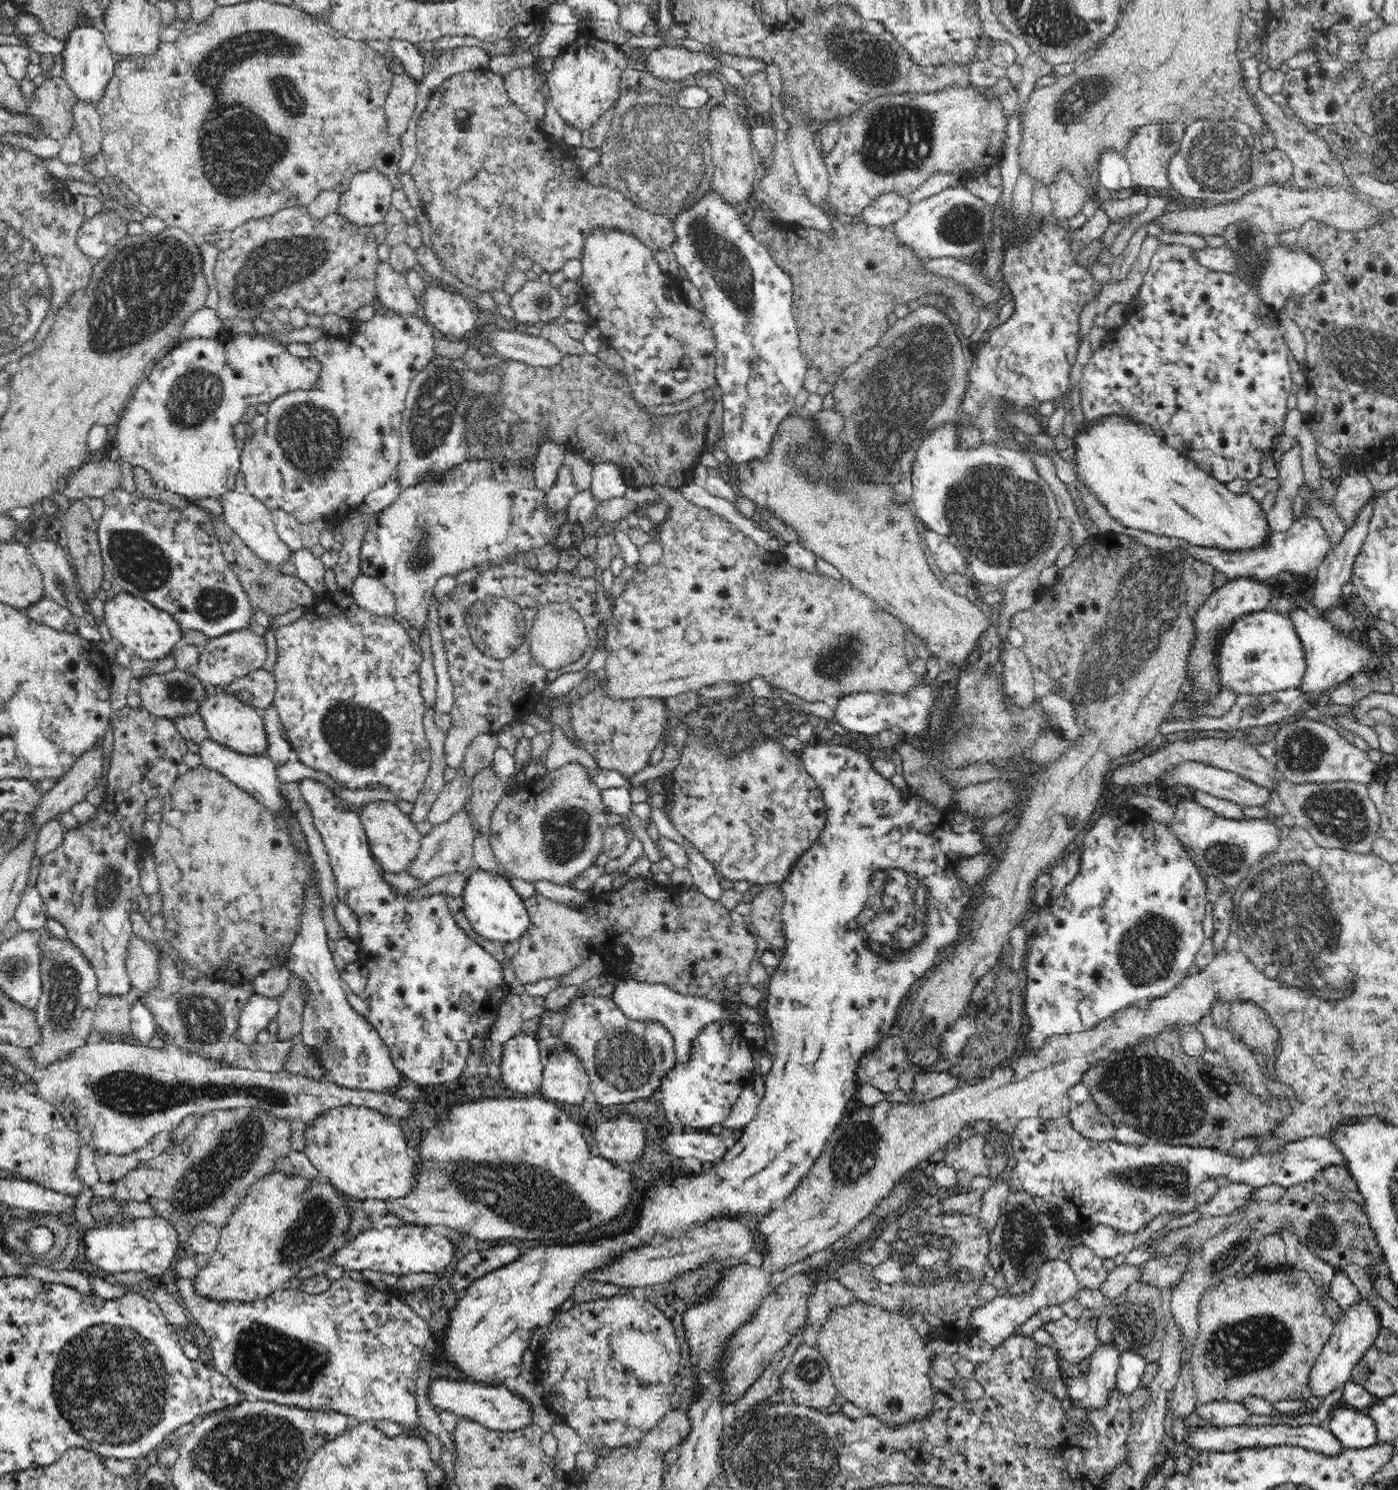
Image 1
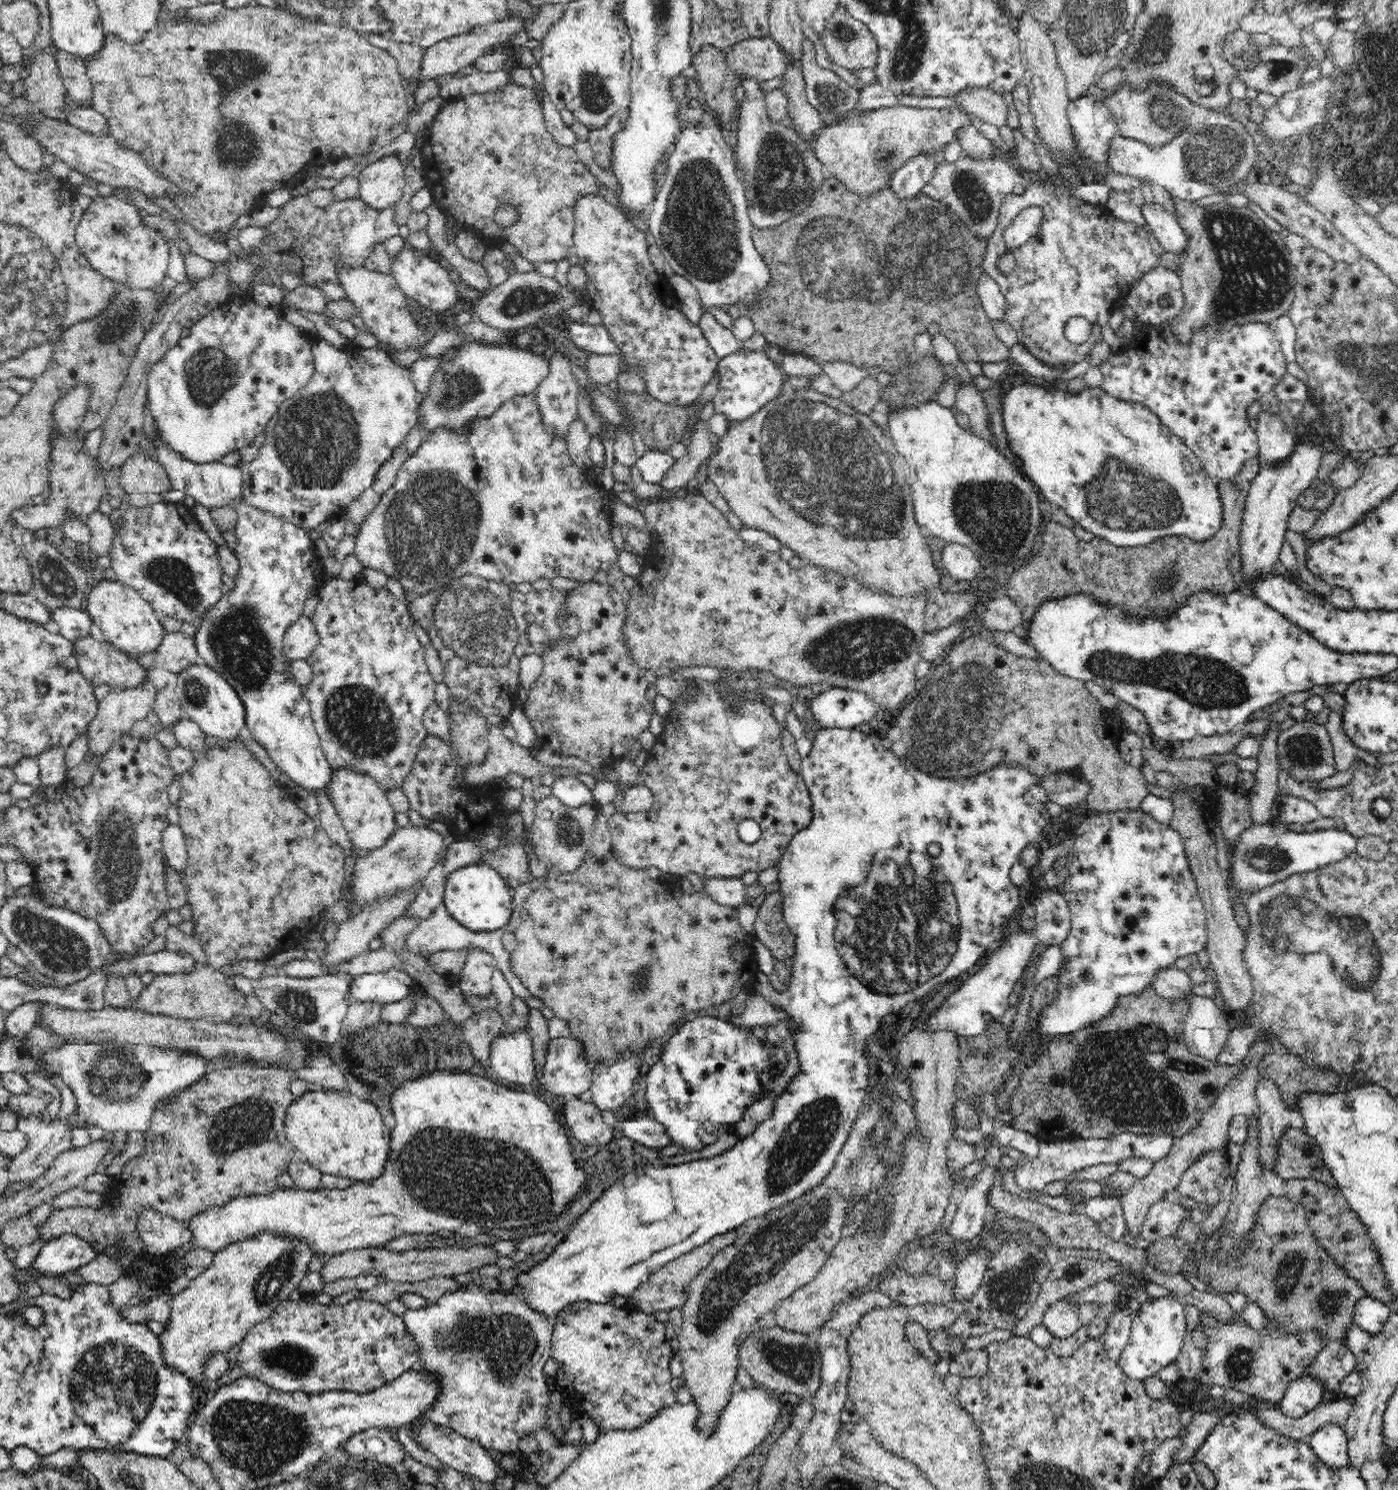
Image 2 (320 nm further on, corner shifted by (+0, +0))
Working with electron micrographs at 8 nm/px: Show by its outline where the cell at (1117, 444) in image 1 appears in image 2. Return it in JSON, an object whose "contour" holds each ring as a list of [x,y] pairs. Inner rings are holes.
{"contour":[[[1018,385],[1007,392],[1002,399],[1003,422],[1007,430],[1007,440],[1011,450],[1023,461],[1024,473],[1032,480],[1045,498],[1051,503],[1055,502],[1077,521],[1086,531],[1093,533],[1097,538],[1108,539],[1110,543],[1118,547],[1136,547],[1149,545],[1161,537],[1182,537],[1192,542],[1206,542],[1212,540],[1216,533],[1220,532],[1224,524],[1224,505],[1217,480],[1214,480],[1202,468],[1198,457],[1194,456],[1182,442],[1180,437],[1172,434],[1172,431],[1152,411],[1138,403],[1129,403],[1114,398],[1104,392],[1101,387],[1086,389],[1072,395],[1065,391],[1058,391],[1059,386],[1043,385]]]}

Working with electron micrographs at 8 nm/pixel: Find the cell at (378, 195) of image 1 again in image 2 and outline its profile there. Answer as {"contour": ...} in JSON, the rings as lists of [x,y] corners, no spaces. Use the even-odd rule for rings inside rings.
{"contour":[[[394,156],[367,161],[356,178],[359,183],[356,198],[370,209],[381,211],[392,208],[404,196],[404,169]]]}

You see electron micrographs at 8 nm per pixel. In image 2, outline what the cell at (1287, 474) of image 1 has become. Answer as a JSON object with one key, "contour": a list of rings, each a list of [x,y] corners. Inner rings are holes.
{"contour":[[[1268,411],[1258,416],[1257,441],[1262,463],[1270,467],[1287,461],[1297,447],[1295,435],[1285,428],[1281,417]]]}

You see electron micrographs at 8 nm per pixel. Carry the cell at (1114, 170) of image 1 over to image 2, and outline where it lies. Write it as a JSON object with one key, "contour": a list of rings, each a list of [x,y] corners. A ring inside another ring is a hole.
{"contour":[[[1090,98],[1077,99],[1070,102],[1068,115],[1077,145],[1088,162],[1100,168],[1112,167],[1110,157],[1117,130],[1105,104]]]}

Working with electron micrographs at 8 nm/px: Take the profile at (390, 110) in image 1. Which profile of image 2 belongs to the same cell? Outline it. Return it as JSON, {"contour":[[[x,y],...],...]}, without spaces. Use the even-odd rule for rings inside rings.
{"contour":[[[510,16],[506,21],[500,21],[494,25],[478,26],[478,28],[474,28],[468,34],[441,40],[436,45],[426,48],[420,64],[420,82],[428,80],[438,81],[446,75],[457,74],[462,68],[471,65],[476,58],[487,54],[493,47],[507,44],[507,39],[515,32],[518,32],[521,25],[522,23],[518,18]]]}

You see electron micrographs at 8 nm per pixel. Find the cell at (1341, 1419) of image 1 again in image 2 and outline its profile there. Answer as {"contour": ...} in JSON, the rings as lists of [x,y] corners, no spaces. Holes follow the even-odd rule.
{"contour":[[[1328,1422],[1313,1432],[1308,1443],[1315,1453],[1331,1466],[1346,1466],[1349,1458],[1349,1438],[1344,1424]]]}

